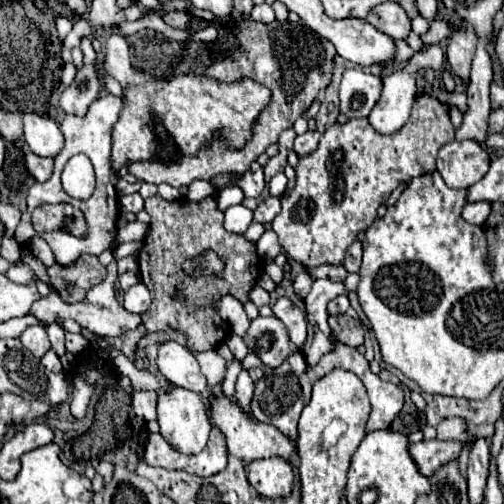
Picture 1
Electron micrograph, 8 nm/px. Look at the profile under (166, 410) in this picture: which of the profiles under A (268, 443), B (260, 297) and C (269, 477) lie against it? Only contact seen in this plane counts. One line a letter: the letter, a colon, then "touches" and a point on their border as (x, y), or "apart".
A: touches (208, 411)
B: apart
C: apart

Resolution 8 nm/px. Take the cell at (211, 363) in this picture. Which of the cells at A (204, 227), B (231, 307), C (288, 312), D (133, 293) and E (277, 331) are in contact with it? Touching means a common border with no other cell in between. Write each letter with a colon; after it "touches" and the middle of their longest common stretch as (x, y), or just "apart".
A: touches (205, 350)
B: apart
C: apart
D: apart
E: apart

